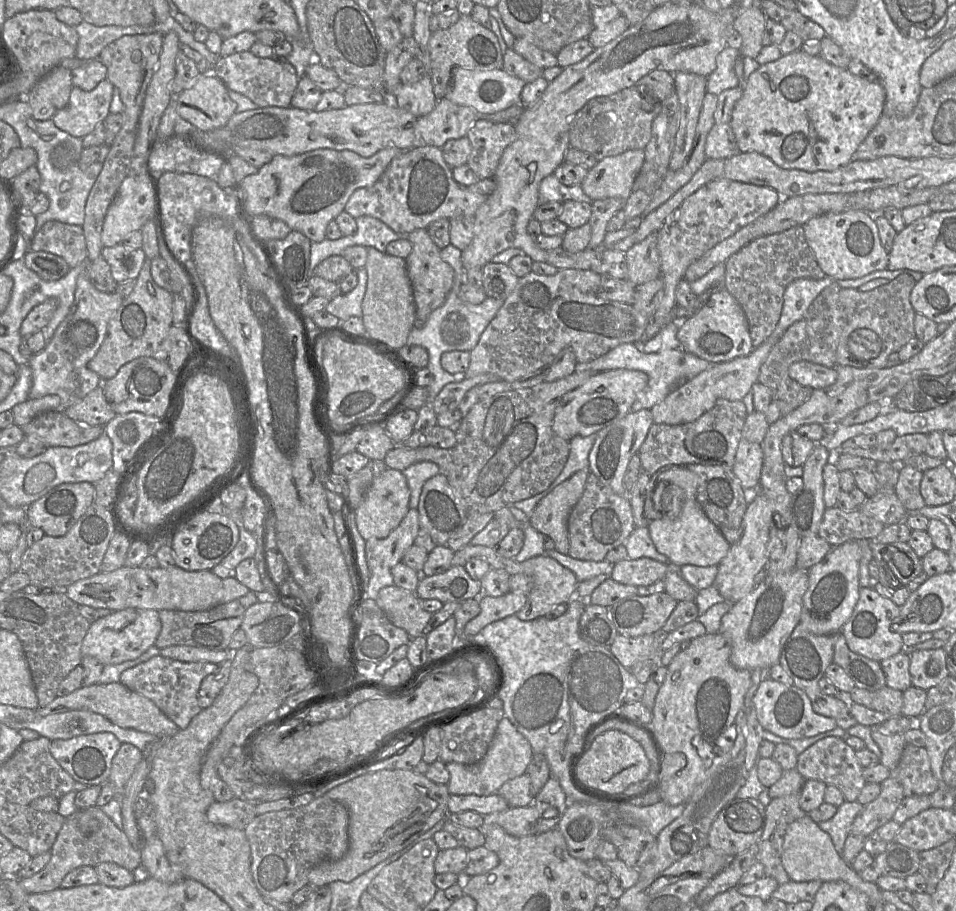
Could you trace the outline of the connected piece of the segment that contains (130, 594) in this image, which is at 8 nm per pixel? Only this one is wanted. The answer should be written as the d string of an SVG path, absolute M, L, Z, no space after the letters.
M178 566L145 569L121 568L79 580L67 587L66 595L78 605L119 611L128 608L204 611L246 595L250 590L236 578L220 578L211 570L187 571Z

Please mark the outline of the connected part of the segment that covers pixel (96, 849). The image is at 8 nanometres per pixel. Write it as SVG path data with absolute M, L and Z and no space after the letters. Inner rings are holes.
M93 806L85 810L77 810L74 814L65 818L63 826L50 850L51 859L38 873L31 877L19 879L21 887L28 894L50 892L60 887L64 877L72 870L81 866L93 866L103 862L116 863L129 871L134 871L141 864L141 847L133 845L123 830L102 811L101 807ZM86 811L99 822L96 831L84 834L79 826L79 813Z

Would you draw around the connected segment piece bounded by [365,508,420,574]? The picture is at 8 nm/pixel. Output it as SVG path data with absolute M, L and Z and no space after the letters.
M409 508L400 524L382 539L365 541L365 555L370 573L390 571L401 562L405 552L414 544L420 529L417 509Z

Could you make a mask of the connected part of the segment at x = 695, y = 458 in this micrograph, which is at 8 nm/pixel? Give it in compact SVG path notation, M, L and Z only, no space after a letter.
M719 400L695 421L676 425L653 423L637 452L643 470L653 475L661 468L672 465L700 464L732 468L747 415L742 400Z

